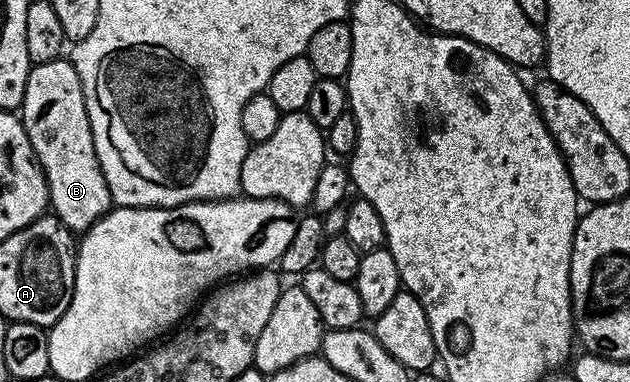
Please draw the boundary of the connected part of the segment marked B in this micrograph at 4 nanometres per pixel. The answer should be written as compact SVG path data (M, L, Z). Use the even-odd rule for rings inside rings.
M59 59L31 65L28 83L24 87L20 120L46 176L50 192L48 205L53 216L59 217L71 234L85 233L110 212L112 202L96 155L88 99L71 61Z

